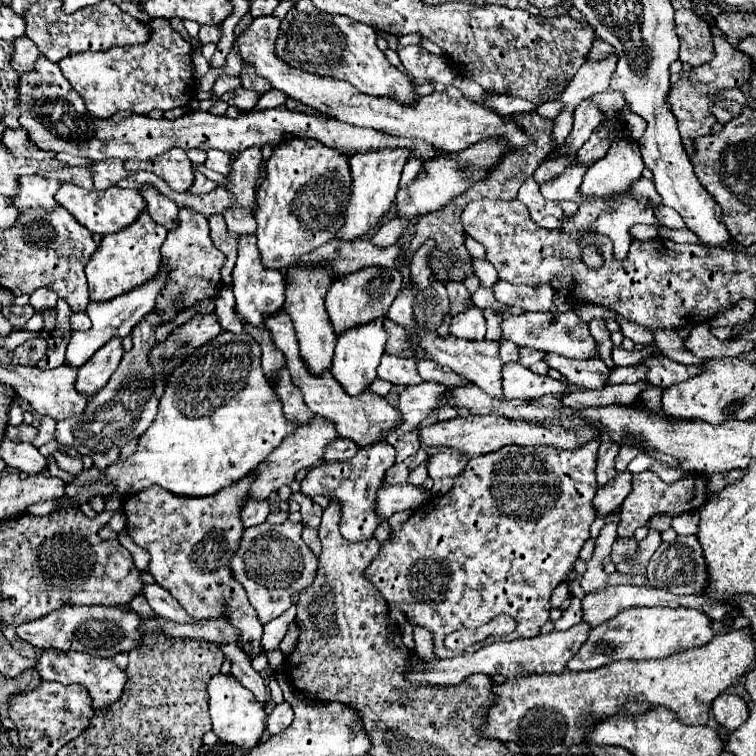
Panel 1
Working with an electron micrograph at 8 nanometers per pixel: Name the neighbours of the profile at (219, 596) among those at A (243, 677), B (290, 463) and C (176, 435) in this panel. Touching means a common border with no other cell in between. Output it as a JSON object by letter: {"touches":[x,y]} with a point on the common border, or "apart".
{"A":{"touches":[242,649]},"B":{"touches":[244,501]},"C":{"touches":[185,496]}}

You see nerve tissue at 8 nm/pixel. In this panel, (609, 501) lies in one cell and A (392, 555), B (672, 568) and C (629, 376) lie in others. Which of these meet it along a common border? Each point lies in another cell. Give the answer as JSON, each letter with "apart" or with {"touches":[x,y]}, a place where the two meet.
{"A":{"touches":[592,503]},"B":"apart","C":"apart"}

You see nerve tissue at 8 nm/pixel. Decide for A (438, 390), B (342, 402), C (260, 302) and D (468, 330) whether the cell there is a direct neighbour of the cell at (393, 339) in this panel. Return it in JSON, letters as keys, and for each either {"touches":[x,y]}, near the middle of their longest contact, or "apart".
{"A":"apart","B":"apart","C":"apart","D":"apart"}

